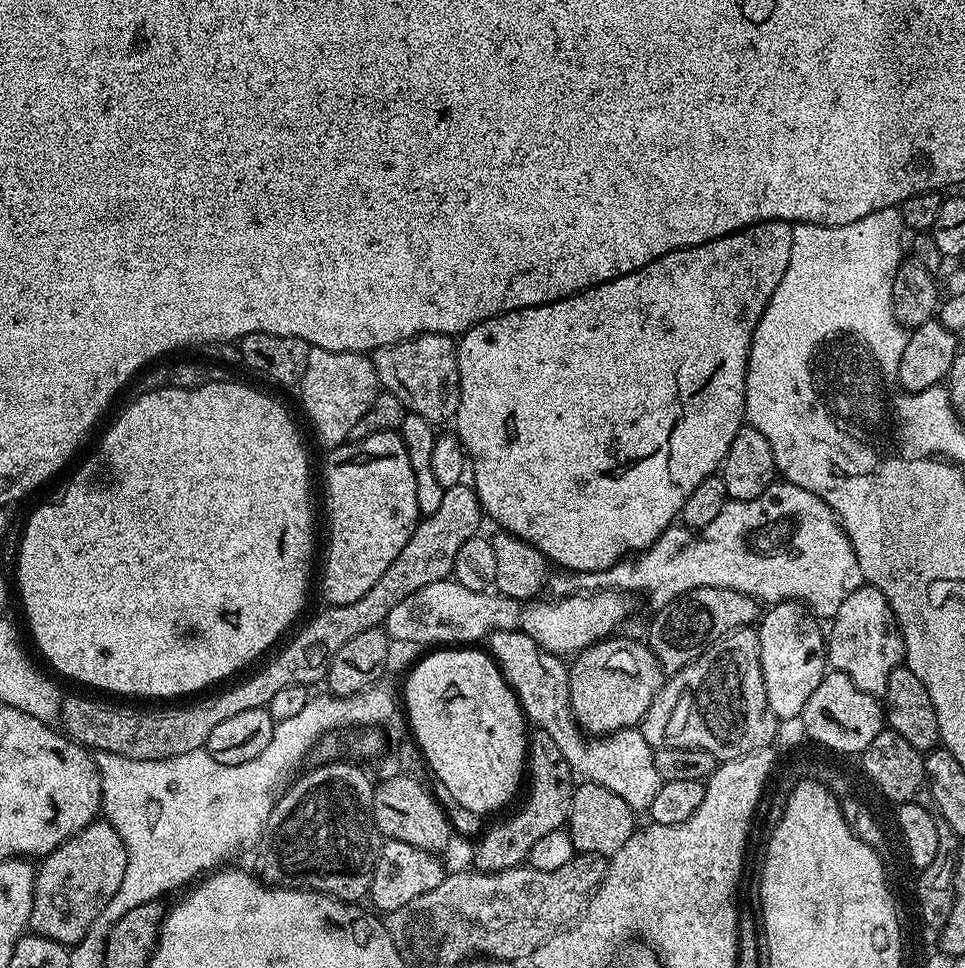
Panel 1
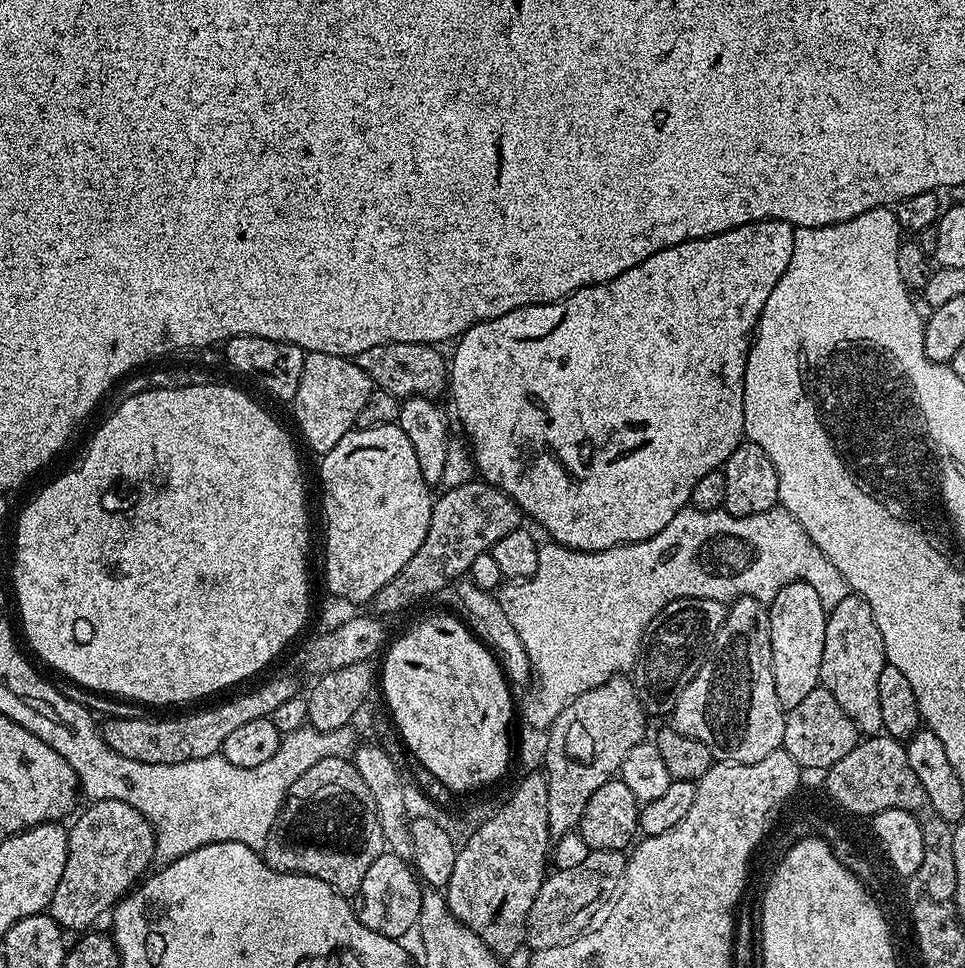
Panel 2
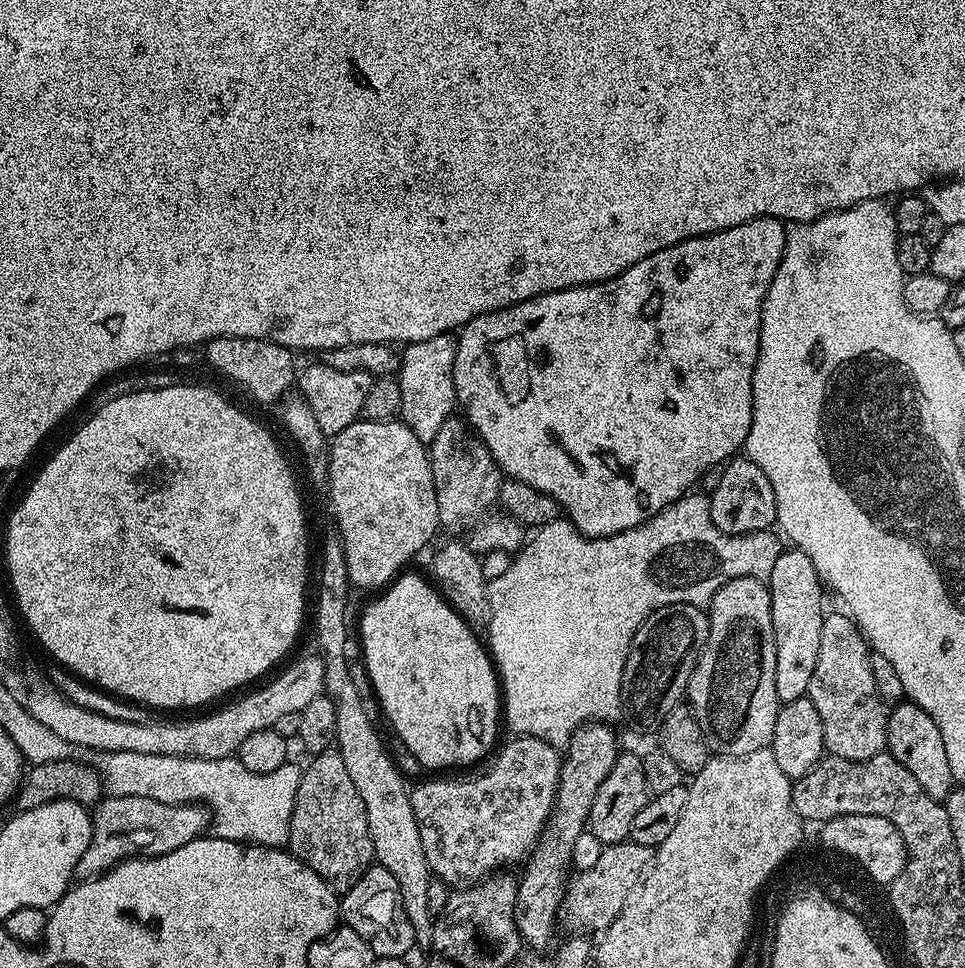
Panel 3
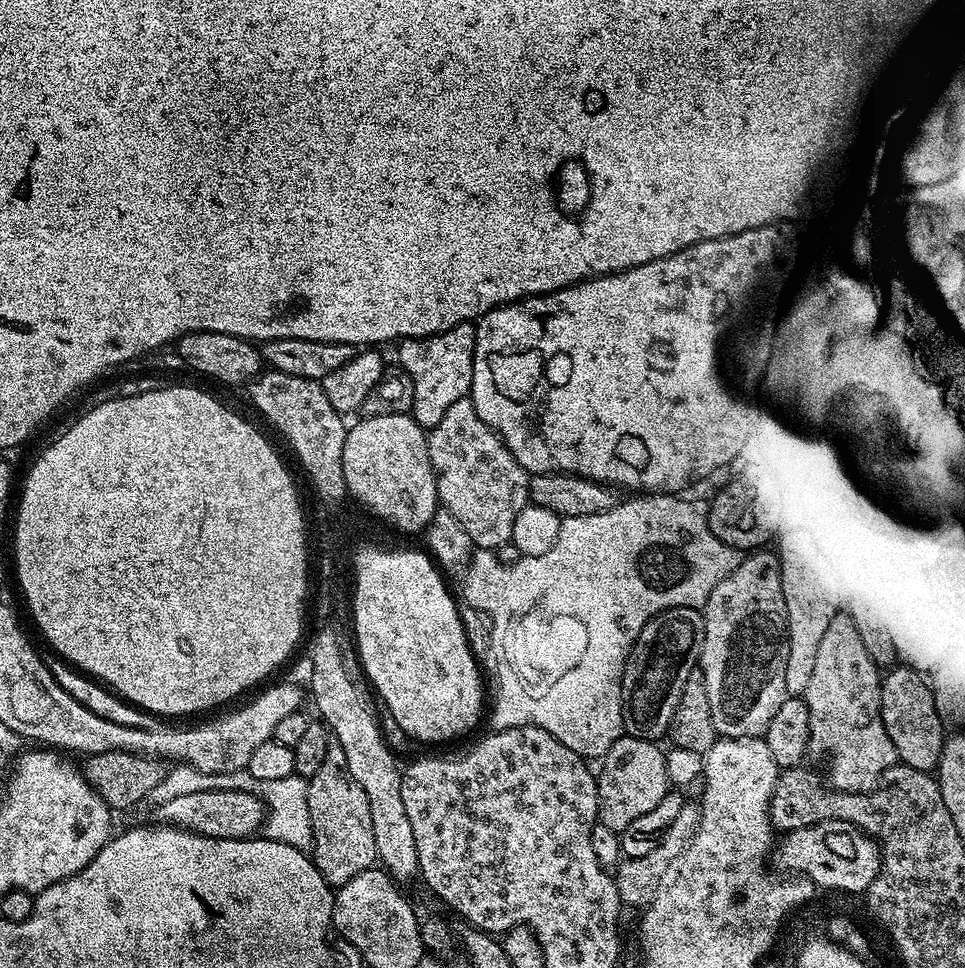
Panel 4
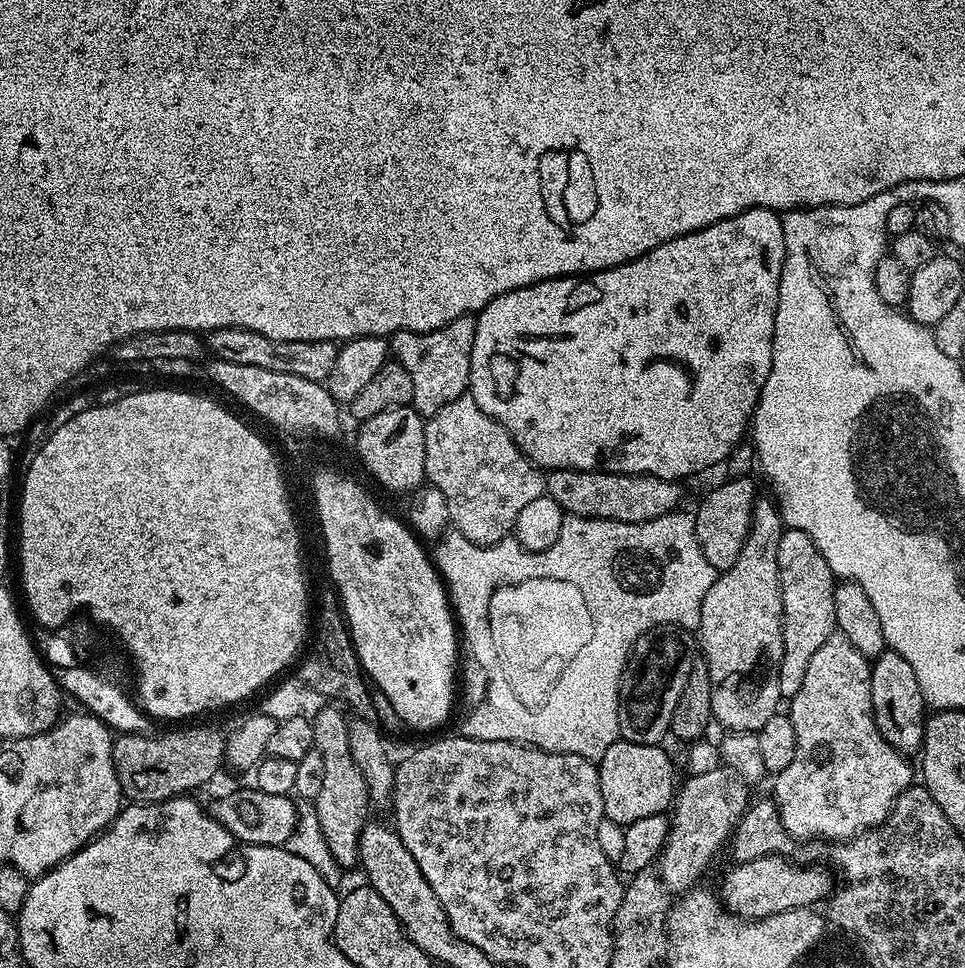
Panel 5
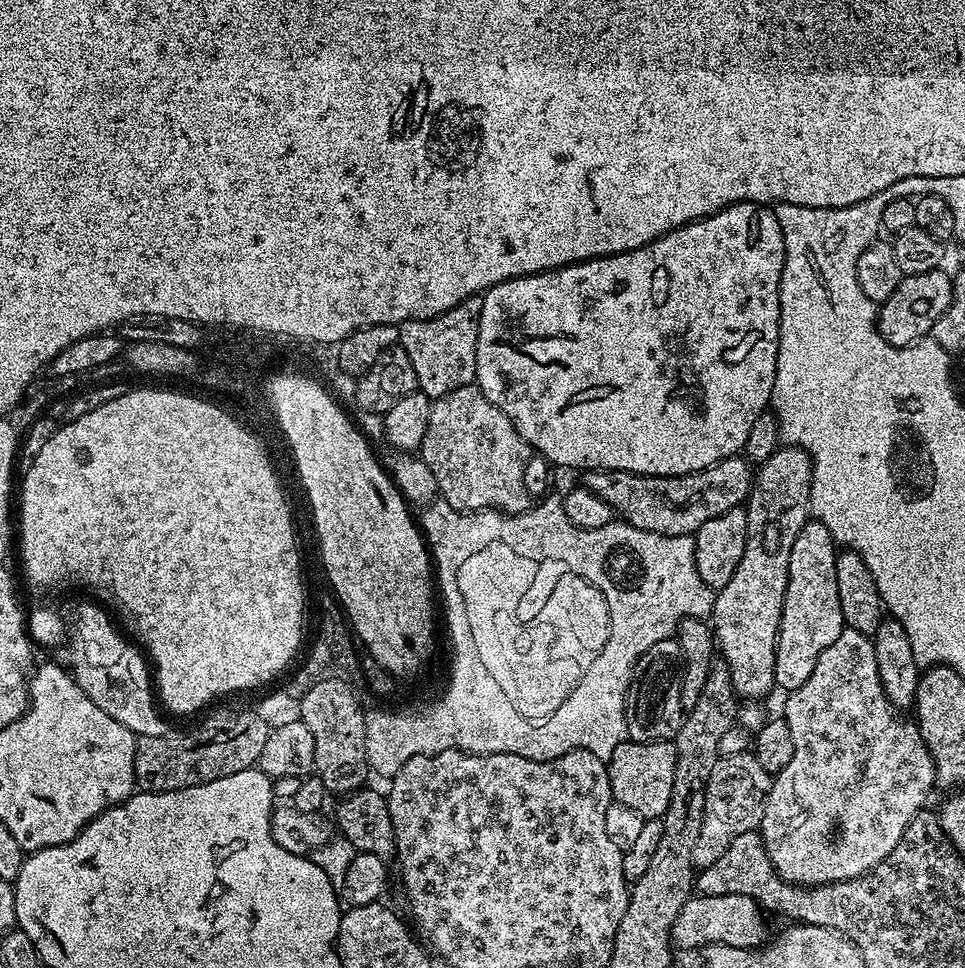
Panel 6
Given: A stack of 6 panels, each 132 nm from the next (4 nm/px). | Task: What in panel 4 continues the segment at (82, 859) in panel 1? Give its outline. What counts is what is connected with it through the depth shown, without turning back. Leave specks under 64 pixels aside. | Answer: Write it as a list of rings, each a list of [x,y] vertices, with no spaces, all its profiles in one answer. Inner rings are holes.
[[[198,790],[194,794],[178,794],[178,798],[170,798],[157,803],[155,819],[165,826],[183,828],[186,832],[195,832],[201,836],[218,838],[219,840],[247,840],[255,837],[264,827],[264,803],[249,792],[230,790]]]

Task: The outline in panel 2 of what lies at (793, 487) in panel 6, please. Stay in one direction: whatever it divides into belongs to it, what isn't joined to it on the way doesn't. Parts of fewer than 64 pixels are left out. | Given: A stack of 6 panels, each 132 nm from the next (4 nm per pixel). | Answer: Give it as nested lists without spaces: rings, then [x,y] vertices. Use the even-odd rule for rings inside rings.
[[[749,596],[731,601],[718,640],[716,657],[705,659],[696,677],[675,697],[671,723],[686,738],[694,738],[712,749],[717,761],[762,762],[762,758],[781,751],[786,715],[778,702],[778,690],[774,690],[768,605]]]

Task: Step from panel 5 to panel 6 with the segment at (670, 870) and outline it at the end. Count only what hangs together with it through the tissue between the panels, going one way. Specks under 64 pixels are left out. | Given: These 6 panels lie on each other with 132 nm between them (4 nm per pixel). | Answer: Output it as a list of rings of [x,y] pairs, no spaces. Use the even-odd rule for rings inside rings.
[[[751,751],[720,756],[717,759],[714,770],[710,770],[710,778],[704,791],[702,830],[698,834],[698,842],[694,842],[692,863],[697,869],[714,866],[714,862],[718,862],[718,858],[722,858],[722,854],[726,854],[727,848],[730,847],[730,842],[734,842],[734,838],[738,838],[738,834],[746,834],[759,829],[760,819],[764,813],[764,803],[768,797],[768,791],[772,788],[773,779],[773,773],[762,770],[758,758]]]

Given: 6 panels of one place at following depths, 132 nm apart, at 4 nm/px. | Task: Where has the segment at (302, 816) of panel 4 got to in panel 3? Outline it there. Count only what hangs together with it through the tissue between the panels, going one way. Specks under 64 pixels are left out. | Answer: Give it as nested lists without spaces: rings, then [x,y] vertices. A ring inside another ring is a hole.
[[[97,752],[91,757],[90,763],[97,772],[104,786],[105,793],[110,796],[149,796],[158,802],[167,804],[203,804],[208,809],[210,816],[210,828],[218,840],[238,840],[246,844],[259,844],[261,848],[284,848],[290,834],[290,818],[294,814],[294,802],[298,794],[298,786],[302,775],[301,769],[295,768],[292,762],[284,763],[278,769],[270,773],[255,773],[246,770],[242,762],[232,756],[218,758],[217,760],[203,760],[197,756],[163,756],[162,754],[134,754],[133,752]]]

